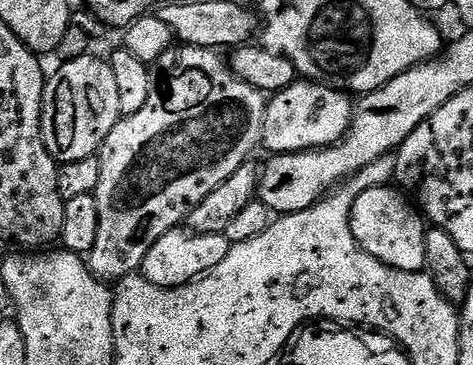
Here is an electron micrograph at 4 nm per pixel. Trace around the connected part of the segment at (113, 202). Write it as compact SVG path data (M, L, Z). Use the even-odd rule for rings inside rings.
M172 46L150 68L150 85L148 86L148 98L144 101L144 106L136 110L136 114L122 116L116 127L104 138L100 149L100 186L96 186L94 191L94 201L100 214L100 230L96 230L96 246L88 254L88 263L92 274L103 282L117 282L123 280L125 276L133 276L141 269L144 258L168 230L179 227L189 217L190 211L196 204L204 202L220 182L227 178L232 178L240 166L251 159L250 156L262 143L262 127L264 126L264 114L266 113L267 97L259 88L254 88L247 80L241 80L237 74L230 69L229 63L222 60L223 53L212 48L197 48L196 46ZM213 108L235 108L242 116L206 116Z

